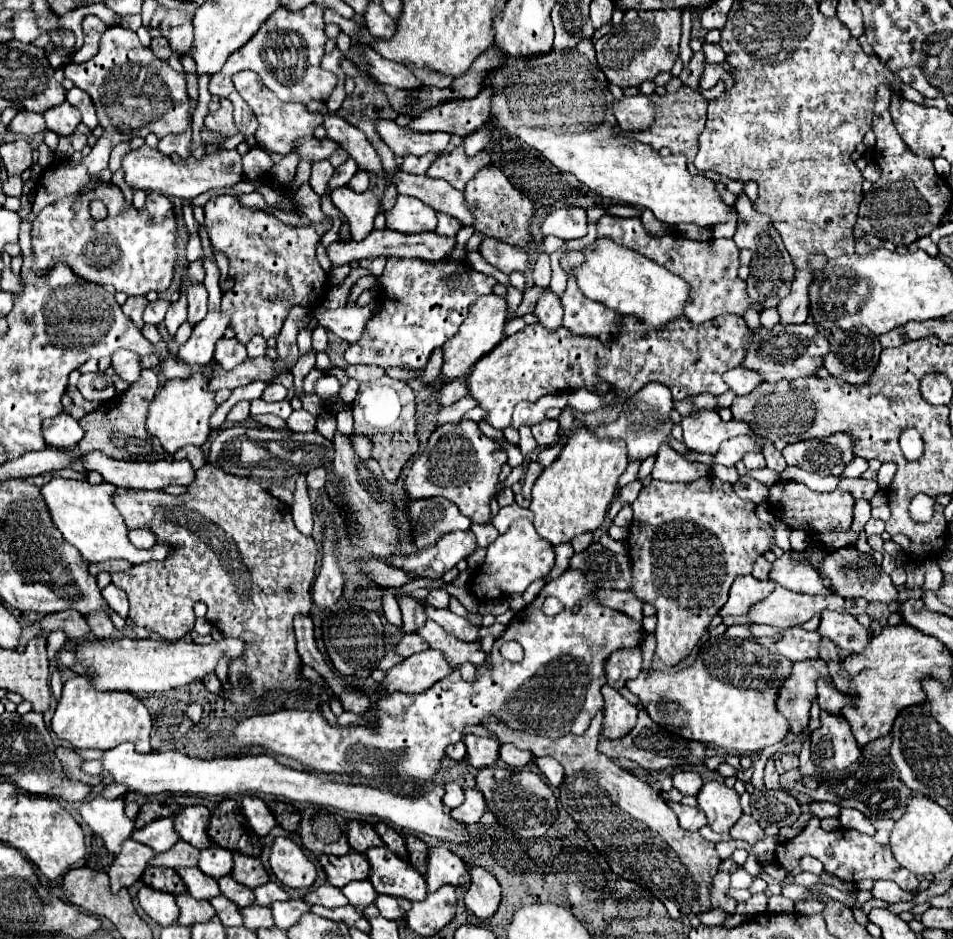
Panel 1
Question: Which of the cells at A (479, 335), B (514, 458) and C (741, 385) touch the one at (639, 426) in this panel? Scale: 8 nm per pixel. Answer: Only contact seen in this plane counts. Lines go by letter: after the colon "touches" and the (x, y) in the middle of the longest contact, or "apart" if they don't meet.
A: apart
B: apart
C: apart

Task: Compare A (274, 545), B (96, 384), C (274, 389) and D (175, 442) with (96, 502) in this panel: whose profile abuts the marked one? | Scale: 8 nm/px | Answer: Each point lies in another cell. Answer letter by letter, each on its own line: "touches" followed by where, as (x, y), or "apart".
A: touches (158, 560)
B: apart
C: apart
D: apart

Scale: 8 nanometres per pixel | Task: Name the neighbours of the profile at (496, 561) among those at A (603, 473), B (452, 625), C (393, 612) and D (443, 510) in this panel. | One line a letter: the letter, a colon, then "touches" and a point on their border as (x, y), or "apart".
A: touches (540, 536)
B: apart
C: apart
D: apart

